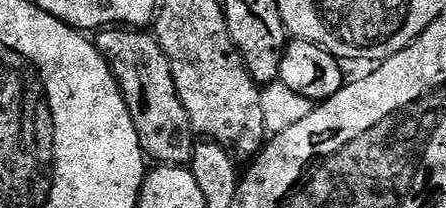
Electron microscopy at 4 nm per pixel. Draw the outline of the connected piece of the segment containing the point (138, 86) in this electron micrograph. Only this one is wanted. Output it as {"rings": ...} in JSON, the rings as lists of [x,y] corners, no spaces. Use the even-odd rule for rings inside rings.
{"rings":[[[116,25],[98,32],[93,42],[101,57],[105,57],[113,77],[119,83],[121,93],[125,97],[125,105],[129,109],[129,117],[133,117],[133,129],[137,129],[137,137],[143,147],[144,156],[155,165],[187,167],[197,146],[197,136],[191,128],[189,113],[185,113],[185,105],[181,105],[181,97],[173,81],[173,69],[169,65],[169,57],[165,57],[165,49],[161,49],[159,40],[146,30],[124,29]]]}

